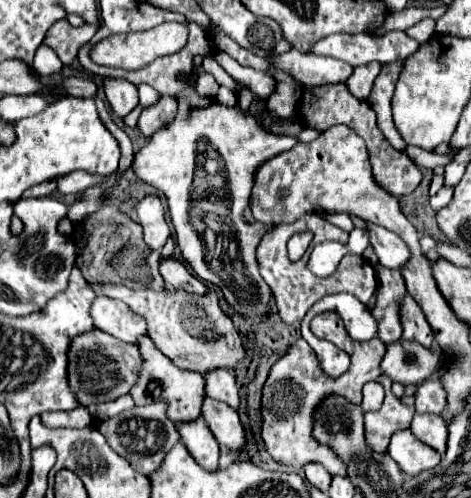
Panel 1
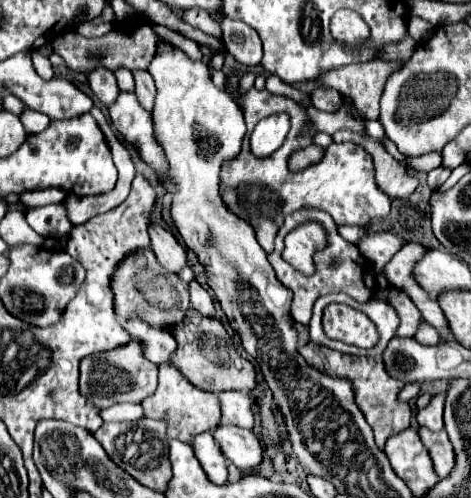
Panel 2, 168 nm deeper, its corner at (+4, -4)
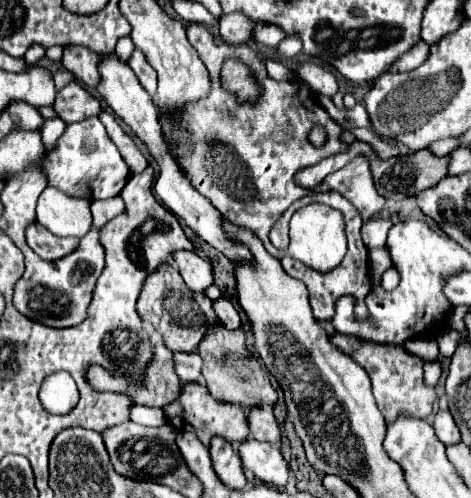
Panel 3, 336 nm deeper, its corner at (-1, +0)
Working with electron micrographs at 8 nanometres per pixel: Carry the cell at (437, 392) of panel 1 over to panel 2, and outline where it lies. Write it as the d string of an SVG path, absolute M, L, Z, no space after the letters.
M445 393L433 395L429 405L417 411L417 423L431 431L441 431L443 429L443 403L445 403Z

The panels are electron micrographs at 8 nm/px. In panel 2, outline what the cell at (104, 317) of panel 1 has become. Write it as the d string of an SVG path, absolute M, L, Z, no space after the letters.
M139 317L119 321L119 325L123 325L123 329L127 329L133 339L139 339L139 343L143 345L143 355L155 365L171 361L175 339L171 337L171 333L167 333L167 329L151 329L151 325L147 325L147 321L139 321Z

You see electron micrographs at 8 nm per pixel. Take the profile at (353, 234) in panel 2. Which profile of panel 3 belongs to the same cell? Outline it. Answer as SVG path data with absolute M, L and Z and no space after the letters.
M370 219L370 221L366 221L364 227L362 227L362 239L364 239L366 247L368 249L384 247L390 227L392 227L390 219Z

